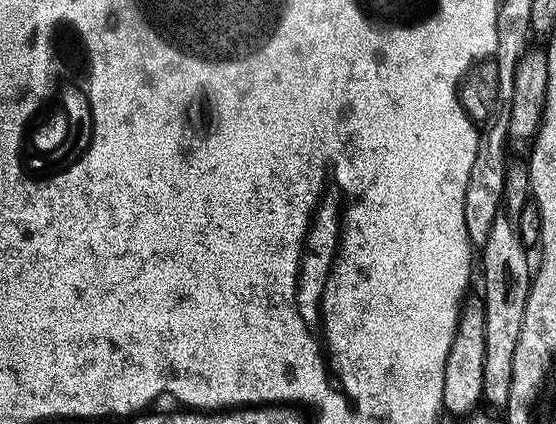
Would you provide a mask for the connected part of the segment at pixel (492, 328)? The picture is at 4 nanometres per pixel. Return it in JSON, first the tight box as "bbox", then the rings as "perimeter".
{"bbox":[483,165,533,356],"perimeter":[[[512,165],[507,171],[507,187],[503,205],[492,226],[483,254],[483,291],[485,304],[485,352],[488,356],[517,352],[521,340],[521,328],[525,328],[525,308],[529,308],[529,296],[533,281],[533,262],[527,259],[529,249],[521,240],[521,216],[531,198],[531,176],[526,165]]]}

